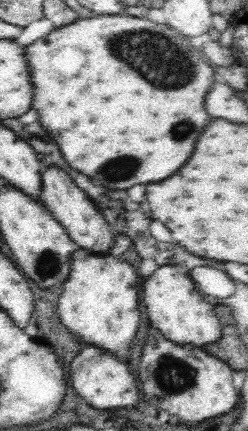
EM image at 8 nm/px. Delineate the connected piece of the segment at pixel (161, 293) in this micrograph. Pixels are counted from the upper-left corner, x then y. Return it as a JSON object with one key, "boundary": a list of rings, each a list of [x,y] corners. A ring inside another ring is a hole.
{"boundary":[[[161,266],[143,281],[143,301],[145,301],[151,324],[165,338],[179,345],[193,345],[203,348],[217,342],[222,335],[222,327],[213,306],[203,299],[190,275],[177,266]]]}

